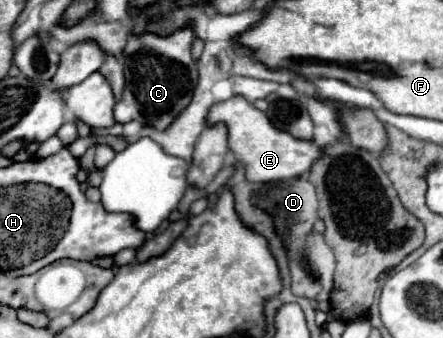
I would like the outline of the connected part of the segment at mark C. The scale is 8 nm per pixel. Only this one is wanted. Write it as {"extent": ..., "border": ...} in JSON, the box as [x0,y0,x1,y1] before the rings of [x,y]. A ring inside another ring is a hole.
{"extent":[115,25,197,131],"border":[[[187,25],[175,33],[161,37],[155,33],[129,33],[127,45],[123,49],[123,69],[125,69],[125,97],[115,105],[115,121],[129,123],[141,121],[153,125],[159,131],[167,129],[175,117],[191,103],[197,85],[197,61],[191,57],[195,33]]]}

